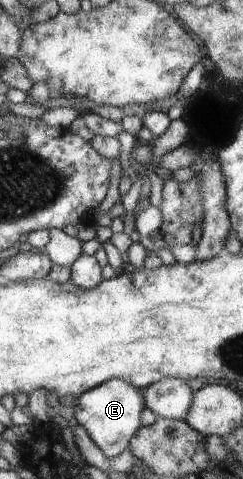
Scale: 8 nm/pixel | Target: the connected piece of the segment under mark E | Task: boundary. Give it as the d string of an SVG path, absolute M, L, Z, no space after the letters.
M111 379L102 385L84 392L77 401L74 417L85 427L91 440L109 459L129 448L135 433L142 428L141 413L146 409L144 391L129 381Z

